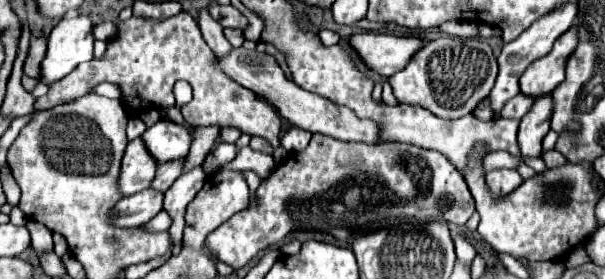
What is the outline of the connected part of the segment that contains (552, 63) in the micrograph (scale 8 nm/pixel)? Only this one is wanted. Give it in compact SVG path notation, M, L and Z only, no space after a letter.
M571 26L553 44L549 54L527 66L521 76L521 92L533 98L553 92L565 80L565 64L571 52L575 52L577 42L577 26Z

